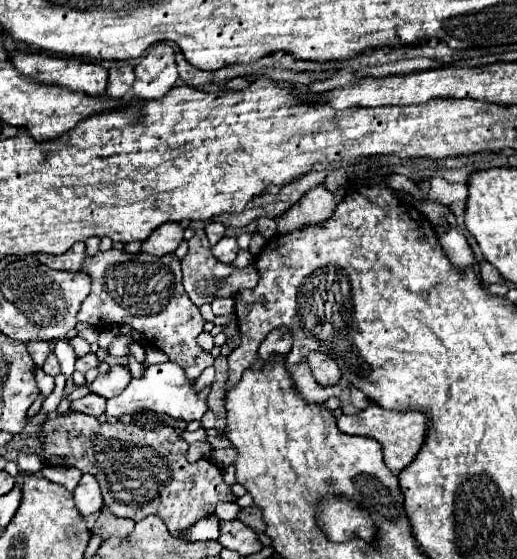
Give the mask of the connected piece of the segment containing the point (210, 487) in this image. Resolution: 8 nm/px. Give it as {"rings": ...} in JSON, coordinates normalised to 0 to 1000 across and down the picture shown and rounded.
{"rings":[[[132,737],[97,748],[77,773],[81,816],[93,834],[139,834],[162,848],[186,852],[197,873],[201,902],[217,919],[255,930],[306,923],[344,962],[360,945],[395,923],[406,923],[422,898],[456,894],[429,855],[426,837],[406,823],[368,830],[360,823],[364,794],[329,762],[275,769],[263,758],[209,758],[182,744]]]}

